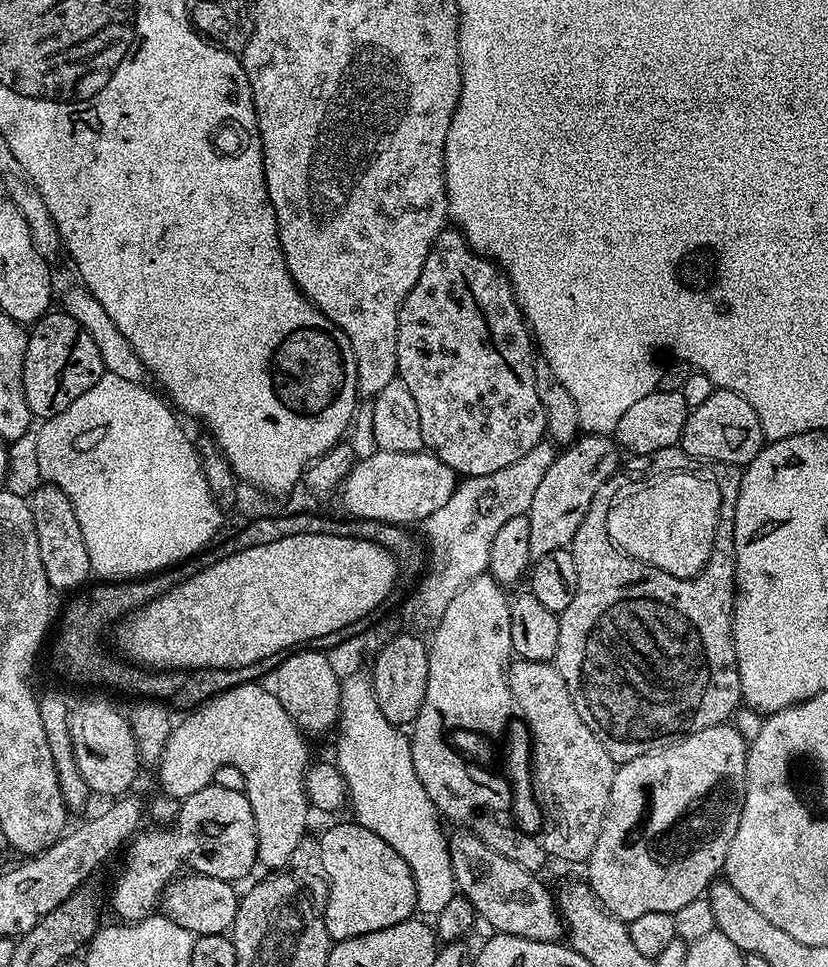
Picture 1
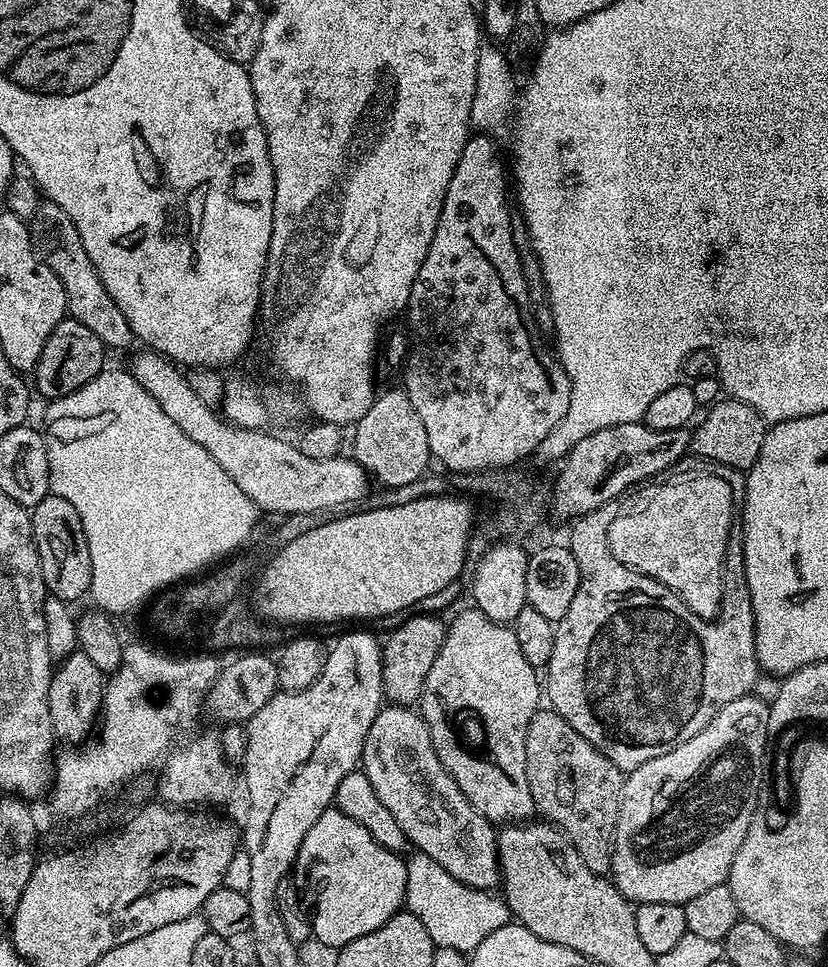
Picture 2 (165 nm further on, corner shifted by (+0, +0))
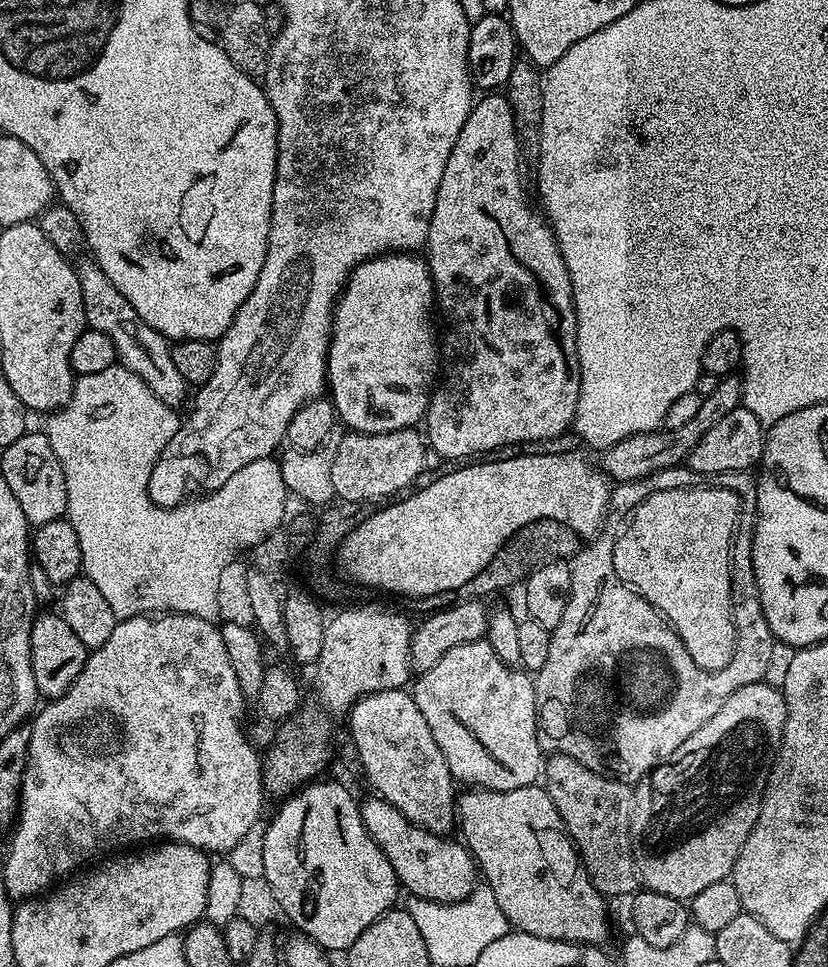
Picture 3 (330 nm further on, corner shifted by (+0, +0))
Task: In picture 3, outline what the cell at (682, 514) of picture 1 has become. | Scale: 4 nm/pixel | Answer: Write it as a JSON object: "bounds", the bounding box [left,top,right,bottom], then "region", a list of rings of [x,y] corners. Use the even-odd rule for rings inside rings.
{"bounds":[612,486,740,672],"region":[[[685,486],[674,490],[658,490],[650,494],[642,503],[633,508],[630,513],[628,525],[624,528],[624,533],[618,535],[612,541],[612,557],[614,558],[614,570],[618,578],[622,578],[625,584],[635,588],[641,596],[653,604],[655,608],[664,615],[664,619],[680,633],[682,642],[690,654],[690,658],[700,668],[705,668],[707,672],[717,672],[722,666],[726,666],[732,660],[732,652],[736,648],[736,618],[732,615],[732,557],[734,555],[734,537],[738,531],[738,521],[740,518],[740,500],[729,488],[711,486],[712,488],[700,488],[701,486]]]}

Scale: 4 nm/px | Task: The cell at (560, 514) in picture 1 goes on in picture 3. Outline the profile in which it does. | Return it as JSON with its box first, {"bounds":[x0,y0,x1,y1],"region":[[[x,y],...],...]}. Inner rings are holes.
{"bounds":[602,375,744,482],"region":[[[739,375],[721,376],[718,382],[718,390],[714,394],[703,397],[698,406],[698,414],[686,422],[686,426],[671,430],[657,430],[654,432],[639,432],[633,436],[622,438],[622,442],[612,444],[603,449],[604,464],[602,468],[613,481],[623,482],[626,480],[643,480],[658,471],[660,468],[675,468],[687,457],[694,446],[718,422],[718,418],[726,418],[730,410],[741,407],[744,399],[744,385]]]}

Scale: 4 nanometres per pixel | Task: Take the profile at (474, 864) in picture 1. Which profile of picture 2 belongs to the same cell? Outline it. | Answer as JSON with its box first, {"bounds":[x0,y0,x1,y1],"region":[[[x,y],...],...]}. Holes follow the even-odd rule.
{"bounds":[360,706,501,890],"region":[[[408,706],[381,707],[366,734],[360,764],[366,778],[370,778],[370,786],[374,786],[374,794],[378,794],[382,806],[394,814],[394,822],[402,826],[402,834],[414,845],[415,851],[425,852],[446,870],[446,874],[450,874],[450,878],[458,878],[458,882],[471,888],[492,890],[495,884],[497,887],[501,883],[500,859],[496,853],[497,829],[491,820],[470,806],[462,790],[458,790],[458,782],[454,782],[442,766],[438,754],[434,754],[432,735],[419,711]]]}

